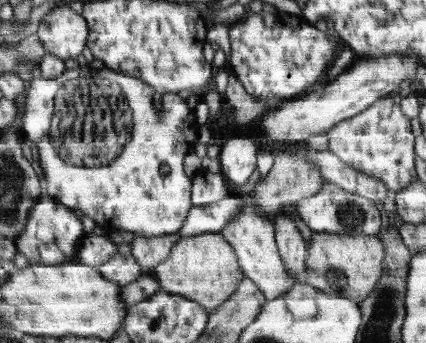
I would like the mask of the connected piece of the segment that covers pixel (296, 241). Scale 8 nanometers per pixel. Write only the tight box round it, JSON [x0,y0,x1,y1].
[273,212,309,281]

